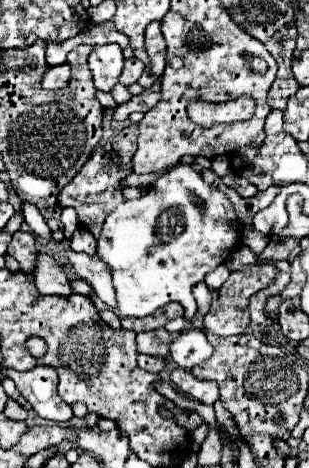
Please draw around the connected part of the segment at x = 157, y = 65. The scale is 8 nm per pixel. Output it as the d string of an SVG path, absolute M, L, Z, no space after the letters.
M151 22L147 26L147 30L145 30L145 50L149 54L147 70L153 75L141 76L139 84L149 88L163 74L163 68L165 68L165 40L163 40L159 22Z

